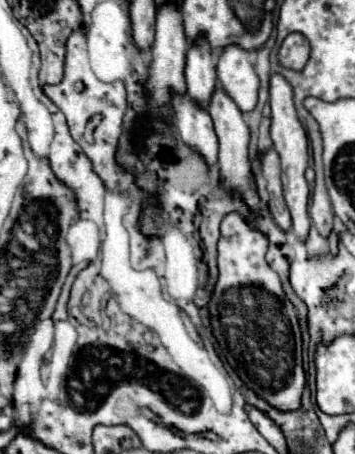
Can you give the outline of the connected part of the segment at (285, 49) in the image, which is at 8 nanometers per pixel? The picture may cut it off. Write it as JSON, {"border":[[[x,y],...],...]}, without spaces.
{"border":[[[291,33],[285,37],[279,49],[279,63],[285,69],[301,71],[309,61],[309,41],[301,33]]]}

